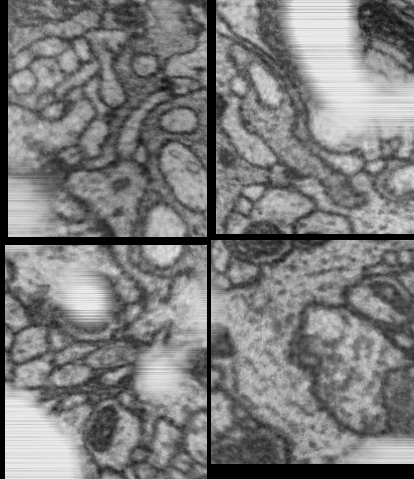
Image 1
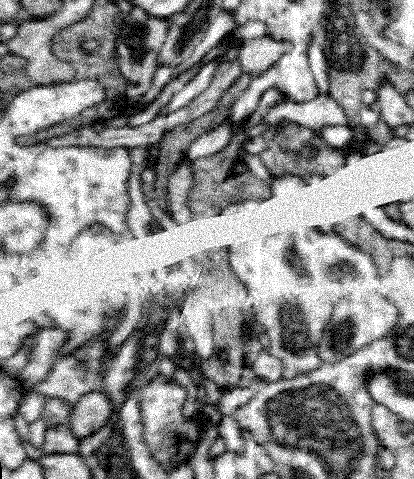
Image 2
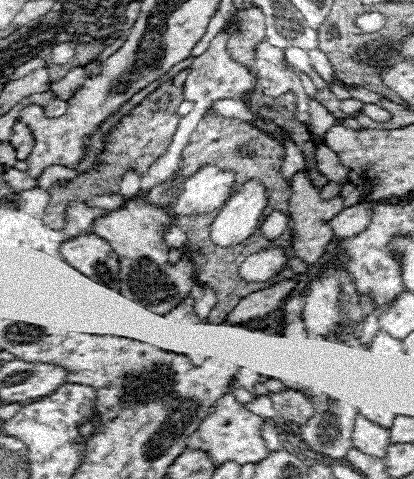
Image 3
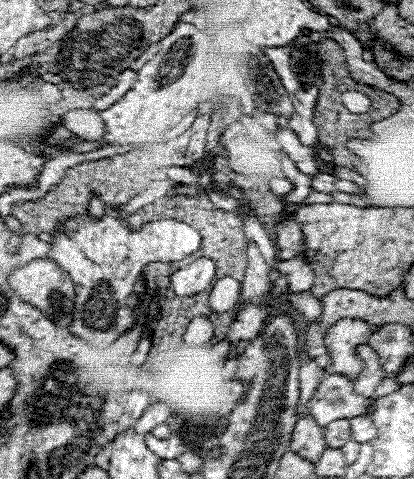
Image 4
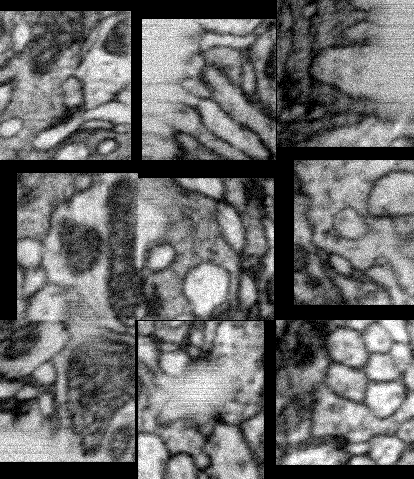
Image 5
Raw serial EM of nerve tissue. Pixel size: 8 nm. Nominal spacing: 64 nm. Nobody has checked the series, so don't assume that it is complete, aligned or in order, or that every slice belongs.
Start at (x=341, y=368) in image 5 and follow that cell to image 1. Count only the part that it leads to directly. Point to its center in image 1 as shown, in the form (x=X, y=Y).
(x=32, y=374)

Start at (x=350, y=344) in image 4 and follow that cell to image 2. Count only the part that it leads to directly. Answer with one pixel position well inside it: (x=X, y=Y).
(x=86, y=183)

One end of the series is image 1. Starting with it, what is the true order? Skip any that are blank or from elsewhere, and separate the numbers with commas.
1, 3, 4, 2, 5

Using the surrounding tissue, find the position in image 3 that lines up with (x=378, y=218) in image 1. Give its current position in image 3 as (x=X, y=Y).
(x=35, y=239)

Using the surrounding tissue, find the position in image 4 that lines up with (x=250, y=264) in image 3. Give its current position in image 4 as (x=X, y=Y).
(x=196, y=328)

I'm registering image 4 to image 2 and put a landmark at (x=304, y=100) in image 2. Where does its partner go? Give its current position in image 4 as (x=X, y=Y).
(x=121, y=128)

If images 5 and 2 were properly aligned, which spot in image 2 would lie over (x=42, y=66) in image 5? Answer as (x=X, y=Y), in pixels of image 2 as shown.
(x=344, y=48)

